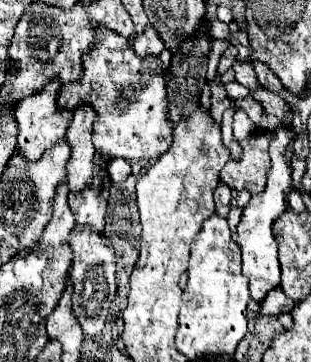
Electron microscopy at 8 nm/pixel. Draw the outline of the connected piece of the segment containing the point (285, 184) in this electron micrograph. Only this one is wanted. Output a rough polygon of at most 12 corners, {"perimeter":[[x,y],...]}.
{"perimeter":[[293,127],[271,141],[267,187],[237,227],[241,273],[261,303],[279,287],[273,221],[291,193],[285,149]]}

